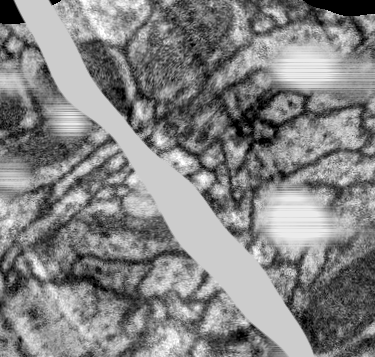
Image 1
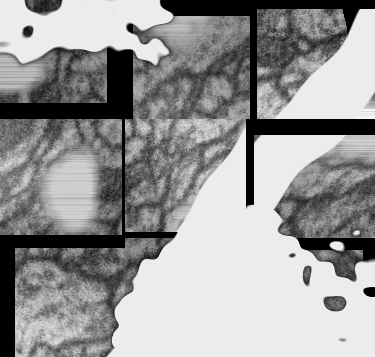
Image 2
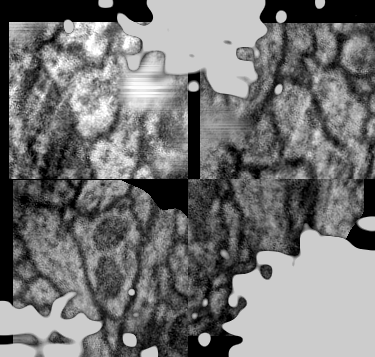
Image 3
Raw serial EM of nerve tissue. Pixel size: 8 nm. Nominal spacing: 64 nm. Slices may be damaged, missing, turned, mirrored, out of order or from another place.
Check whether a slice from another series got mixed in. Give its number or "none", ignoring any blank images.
none

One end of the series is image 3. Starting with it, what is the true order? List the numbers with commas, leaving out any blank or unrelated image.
3, 2, 1

